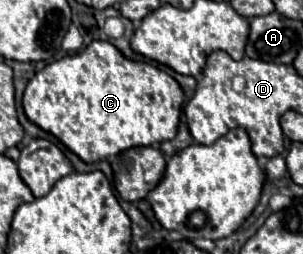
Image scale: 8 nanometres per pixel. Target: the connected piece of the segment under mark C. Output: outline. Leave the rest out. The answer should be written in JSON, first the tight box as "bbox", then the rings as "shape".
{"bbox":[23,41,183,163],"shape":[[[93,41],[77,55],[67,55],[41,69],[25,87],[23,111],[31,123],[55,135],[71,153],[85,163],[95,163],[131,147],[149,147],[175,137],[183,105],[177,81],[145,61],[125,59],[109,41]]]}

